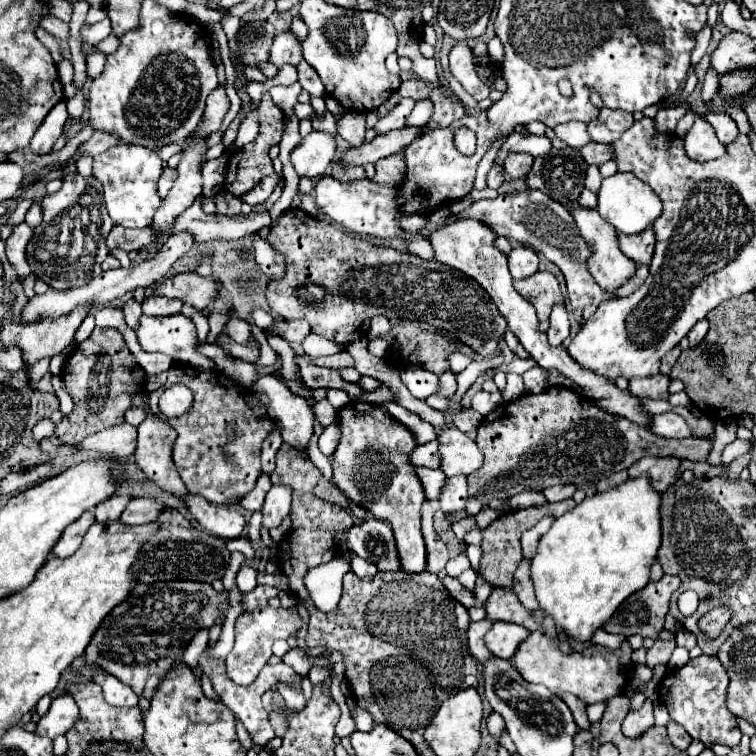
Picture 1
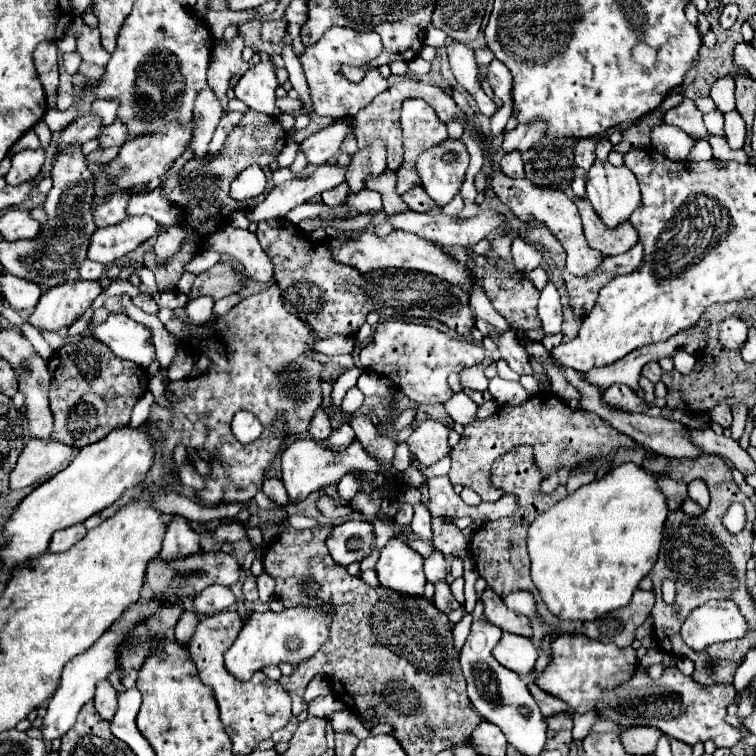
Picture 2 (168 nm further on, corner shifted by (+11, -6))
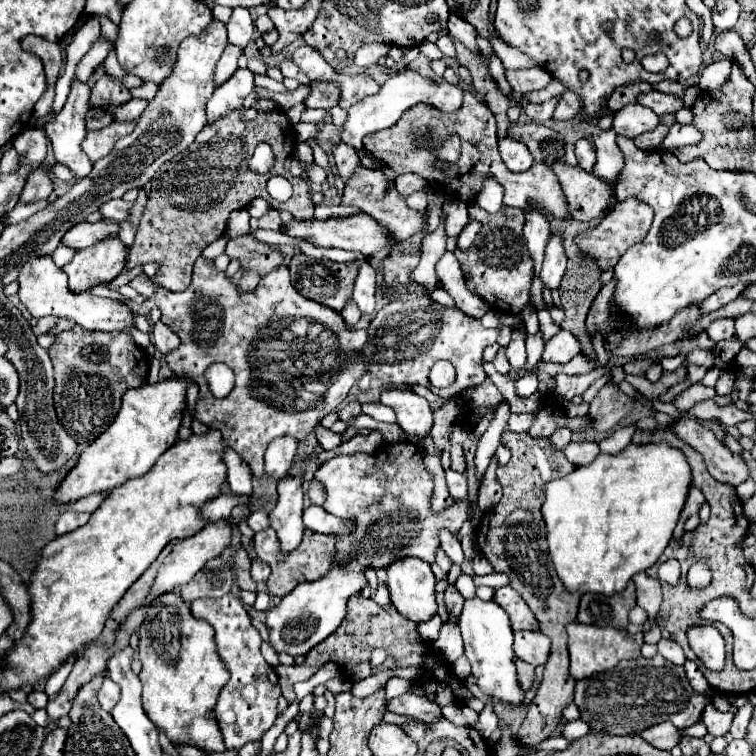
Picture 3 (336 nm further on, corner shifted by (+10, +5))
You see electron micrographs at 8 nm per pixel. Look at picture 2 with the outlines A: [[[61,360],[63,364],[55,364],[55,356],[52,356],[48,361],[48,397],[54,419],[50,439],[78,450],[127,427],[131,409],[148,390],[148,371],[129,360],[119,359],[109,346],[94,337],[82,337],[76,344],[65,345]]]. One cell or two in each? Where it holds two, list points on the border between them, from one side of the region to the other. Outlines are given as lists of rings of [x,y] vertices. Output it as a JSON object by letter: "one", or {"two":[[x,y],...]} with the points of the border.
{"A":"one"}

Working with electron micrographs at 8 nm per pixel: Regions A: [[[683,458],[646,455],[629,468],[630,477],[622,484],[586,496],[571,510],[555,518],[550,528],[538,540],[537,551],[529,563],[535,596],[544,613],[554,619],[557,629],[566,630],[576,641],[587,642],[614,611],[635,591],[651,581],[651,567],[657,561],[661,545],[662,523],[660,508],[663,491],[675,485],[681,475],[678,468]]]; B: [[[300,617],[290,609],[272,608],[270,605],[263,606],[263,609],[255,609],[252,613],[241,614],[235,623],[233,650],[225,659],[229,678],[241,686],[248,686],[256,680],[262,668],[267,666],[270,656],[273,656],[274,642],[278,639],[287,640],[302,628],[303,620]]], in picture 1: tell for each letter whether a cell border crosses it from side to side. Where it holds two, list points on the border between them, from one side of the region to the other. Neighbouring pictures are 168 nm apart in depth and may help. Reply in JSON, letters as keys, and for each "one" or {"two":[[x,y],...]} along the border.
{"A":{"two":[[629,477],[636,477],[640,473],[645,472],[649,476],[651,485],[661,493]]},"B":"one"}

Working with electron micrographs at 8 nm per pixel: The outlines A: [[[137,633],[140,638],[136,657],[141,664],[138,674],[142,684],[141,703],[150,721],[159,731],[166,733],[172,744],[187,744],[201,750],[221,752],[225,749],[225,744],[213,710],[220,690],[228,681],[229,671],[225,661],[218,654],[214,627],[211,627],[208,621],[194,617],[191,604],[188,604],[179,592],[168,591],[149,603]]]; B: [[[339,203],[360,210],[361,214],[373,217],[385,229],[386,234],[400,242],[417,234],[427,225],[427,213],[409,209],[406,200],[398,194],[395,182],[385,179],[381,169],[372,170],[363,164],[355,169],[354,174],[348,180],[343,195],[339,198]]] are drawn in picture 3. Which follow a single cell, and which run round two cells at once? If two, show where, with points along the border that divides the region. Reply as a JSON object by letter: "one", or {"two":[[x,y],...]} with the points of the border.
{"A":"one","B":"one"}

